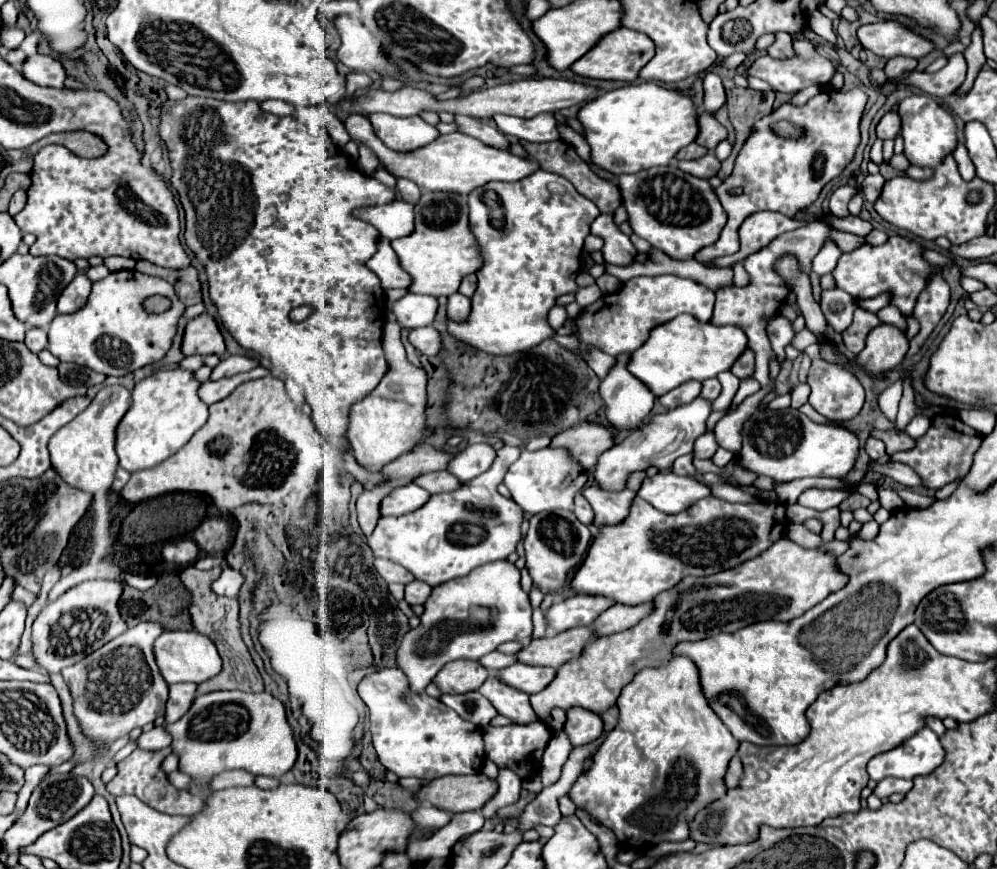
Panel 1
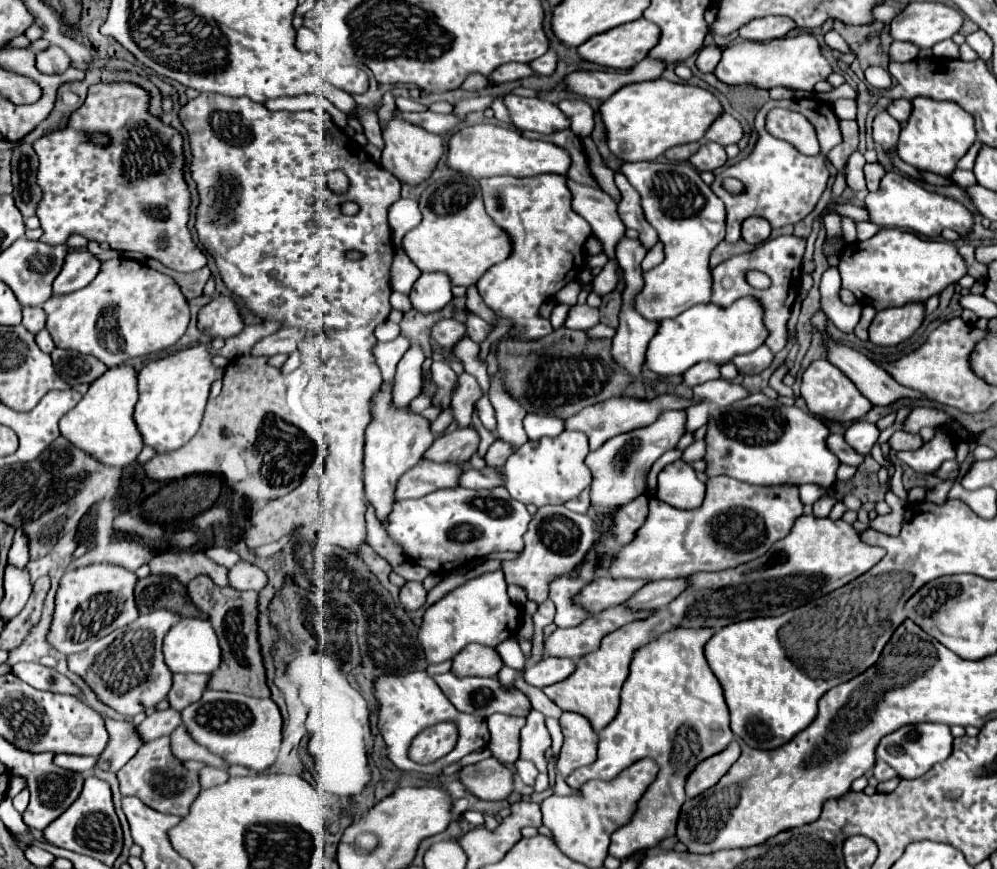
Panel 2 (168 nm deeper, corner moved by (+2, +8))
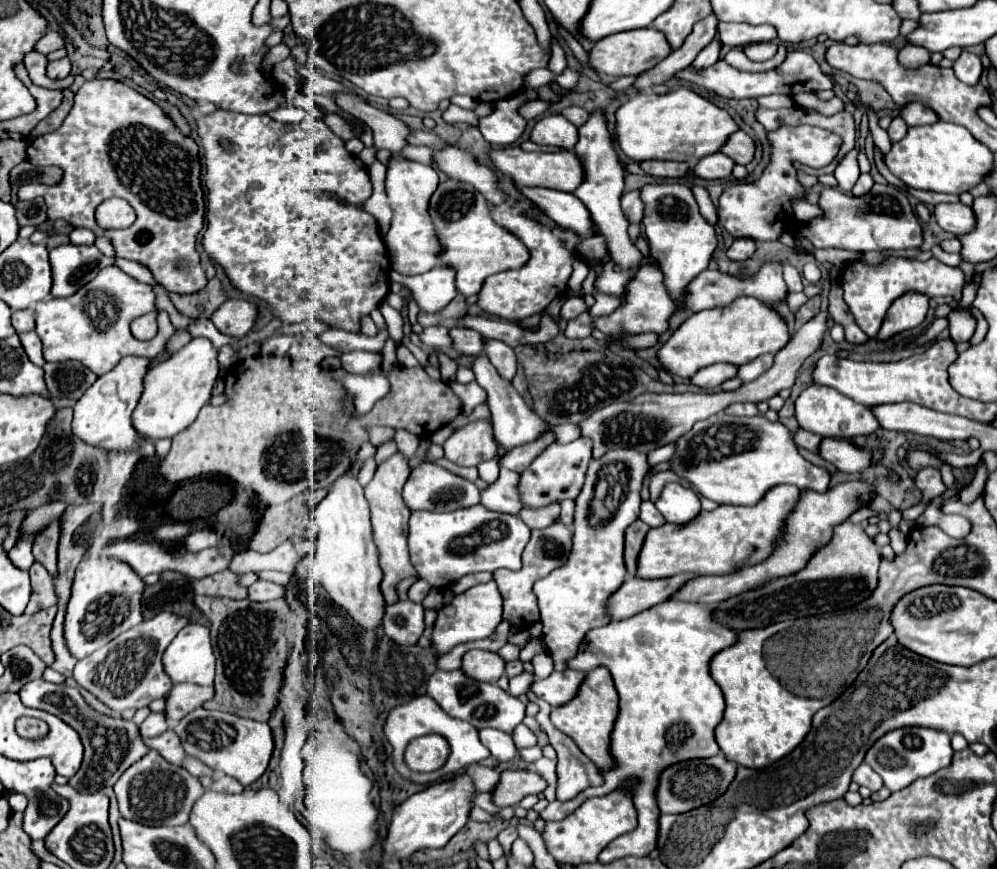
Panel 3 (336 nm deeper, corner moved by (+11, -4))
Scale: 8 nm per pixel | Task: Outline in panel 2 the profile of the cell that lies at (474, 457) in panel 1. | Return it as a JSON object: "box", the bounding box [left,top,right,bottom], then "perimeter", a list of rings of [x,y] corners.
{"box":[484,439,512,467],"perimeter":[[[496,439],[492,445],[490,445],[490,449],[486,451],[486,455],[484,455],[484,461],[486,461],[486,465],[488,467],[502,467],[504,463],[506,463],[506,457],[512,453],[512,449],[510,449],[510,445],[506,445],[504,441],[500,441],[500,439]]]}

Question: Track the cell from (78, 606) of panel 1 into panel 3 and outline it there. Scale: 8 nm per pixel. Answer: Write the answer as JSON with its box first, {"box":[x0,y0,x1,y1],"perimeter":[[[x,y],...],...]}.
{"box":[65,557,145,659],"perimeter":[[[87,557],[81,561],[73,581],[73,593],[65,617],[65,637],[69,651],[83,659],[107,645],[119,633],[135,627],[143,621],[141,597],[145,591],[143,579],[131,569],[131,565],[113,557]]]}

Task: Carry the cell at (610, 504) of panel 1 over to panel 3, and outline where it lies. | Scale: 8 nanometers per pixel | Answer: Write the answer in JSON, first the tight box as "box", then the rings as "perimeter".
{"box":[625,519,649,577],"perimeter":[[[637,519],[633,525],[629,525],[627,533],[625,533],[625,565],[627,565],[627,577],[633,577],[637,573],[637,557],[639,551],[643,547],[645,535],[647,535],[649,527]]]}

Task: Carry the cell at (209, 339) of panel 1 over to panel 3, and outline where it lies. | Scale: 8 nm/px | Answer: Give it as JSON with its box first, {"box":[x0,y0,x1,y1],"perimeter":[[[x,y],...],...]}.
{"box":[211,299,259,337],"perimeter":[[[229,299],[225,301],[225,305],[221,305],[221,309],[217,309],[217,313],[213,313],[211,321],[221,333],[231,337],[243,337],[253,329],[257,315],[259,311],[255,303],[247,299]]]}

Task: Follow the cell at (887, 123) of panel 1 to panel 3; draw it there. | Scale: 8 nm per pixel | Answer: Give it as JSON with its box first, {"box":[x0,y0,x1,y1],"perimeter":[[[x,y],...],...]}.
{"box":[901,103,939,125],"perimeter":[[[909,103],[901,109],[901,117],[905,119],[907,125],[931,125],[937,123],[939,117],[933,109],[929,109],[927,105],[921,103]]]}

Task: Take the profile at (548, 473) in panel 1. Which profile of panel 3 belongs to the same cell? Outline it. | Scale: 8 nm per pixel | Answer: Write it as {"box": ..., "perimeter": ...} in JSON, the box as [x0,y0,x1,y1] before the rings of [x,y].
{"box":[521,437,591,509],"perimeter":[[[579,437],[571,443],[553,443],[549,445],[531,465],[521,473],[521,497],[525,507],[537,509],[545,507],[553,501],[563,501],[563,499],[575,499],[577,493],[581,491],[587,475],[587,467],[591,463],[591,439],[589,437]]]}

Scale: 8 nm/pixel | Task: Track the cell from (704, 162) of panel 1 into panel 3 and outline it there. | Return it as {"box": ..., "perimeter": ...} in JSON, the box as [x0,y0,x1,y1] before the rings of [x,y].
{"box":[693,153,735,179],"perimeter":[[[715,153],[715,155],[701,159],[693,167],[693,171],[701,179],[727,179],[731,177],[733,167],[735,167],[735,161],[731,157],[727,157],[725,153]]]}

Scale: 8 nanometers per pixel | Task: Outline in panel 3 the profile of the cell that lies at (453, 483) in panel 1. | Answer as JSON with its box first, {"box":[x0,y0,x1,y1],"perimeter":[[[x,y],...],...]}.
{"box":[481,467,523,515],"perimeter":[[[501,467],[499,479],[489,485],[489,489],[481,491],[481,505],[491,511],[519,515],[519,511],[523,509],[519,495],[519,473]]]}

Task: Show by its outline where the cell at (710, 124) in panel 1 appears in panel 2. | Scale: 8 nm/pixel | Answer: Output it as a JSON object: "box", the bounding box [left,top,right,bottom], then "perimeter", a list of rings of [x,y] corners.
{"box":[704,113,742,145],"perimeter":[[[722,113],[712,125],[710,129],[706,131],[704,139],[706,141],[714,141],[714,143],[720,143],[720,145],[730,145],[730,143],[738,143],[738,139],[742,137],[742,127],[740,123],[728,115],[728,113]]]}

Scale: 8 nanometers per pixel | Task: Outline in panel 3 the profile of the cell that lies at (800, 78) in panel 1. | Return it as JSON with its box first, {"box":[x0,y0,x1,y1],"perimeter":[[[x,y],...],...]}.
{"box":[675,51,833,99],"perimeter":[[[791,51],[787,55],[787,59],[777,67],[771,69],[767,73],[743,73],[733,69],[731,65],[727,65],[723,59],[719,59],[715,65],[707,67],[707,69],[691,69],[691,65],[679,73],[675,73],[677,79],[695,83],[699,87],[705,87],[721,97],[727,99],[745,99],[745,97],[761,97],[761,95],[771,95],[771,93],[787,93],[787,95],[795,95],[799,91],[823,91],[823,89],[833,89],[833,81],[821,71],[819,63],[805,51]]]}

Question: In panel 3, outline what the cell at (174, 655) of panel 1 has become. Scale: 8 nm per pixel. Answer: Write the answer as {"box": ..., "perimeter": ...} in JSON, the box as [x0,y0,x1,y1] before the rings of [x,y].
{"box":[163,623,215,685],"perimeter":[[[189,623],[177,633],[163,655],[163,665],[173,683],[213,685],[215,655],[209,627]]]}

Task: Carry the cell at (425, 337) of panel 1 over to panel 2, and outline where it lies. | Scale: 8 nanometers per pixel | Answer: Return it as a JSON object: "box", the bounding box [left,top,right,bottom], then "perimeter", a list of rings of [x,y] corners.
{"box":[432,319,466,351],"perimeter":[[[440,319],[438,323],[432,325],[432,339],[436,341],[436,345],[446,347],[446,351],[452,349],[452,345],[466,333],[466,327],[454,319]]]}

